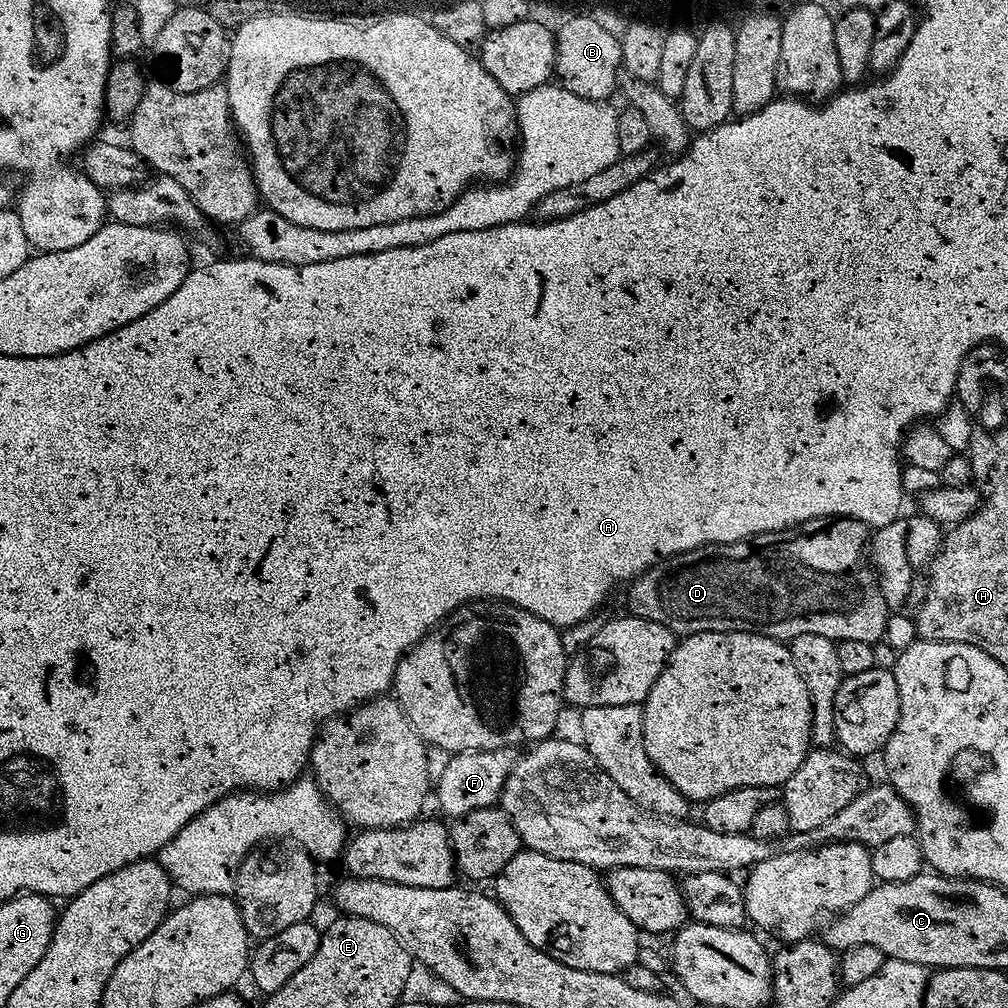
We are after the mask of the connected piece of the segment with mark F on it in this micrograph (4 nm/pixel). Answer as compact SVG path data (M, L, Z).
M510 748L458 752L449 755L446 770L442 770L442 774L434 784L434 800L436 796L441 810L446 815L452 816L451 818L459 818L479 808L493 806L504 792L504 783L512 773L517 759L517 753Z

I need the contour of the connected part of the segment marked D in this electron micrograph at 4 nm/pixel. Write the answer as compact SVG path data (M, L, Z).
M834 516L818 520L807 520L805 524L797 524L795 528L786 528L783 532L764 532L760 536L752 536L748 540L739 540L733 544L707 544L696 548L692 552L684 552L681 556L669 556L661 559L660 563L652 565L641 576L627 585L628 608L627 611L633 616L650 618L650 622L662 622L677 637L691 636L694 632L730 632L733 630L763 630L766 635L775 640L791 642L798 638L798 634L822 634L822 638L831 640L846 640L848 642L866 642L875 645L883 641L886 622L890 615L889 597L883 591L878 590L872 584L864 585L856 580L856 567L860 564L860 555L865 555L866 540L860 535L866 532L865 525L849 516Z

